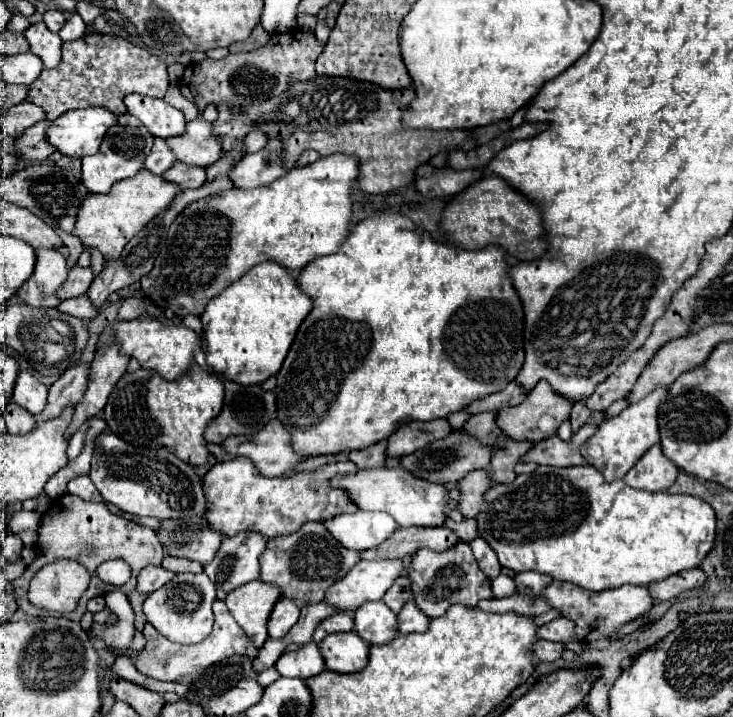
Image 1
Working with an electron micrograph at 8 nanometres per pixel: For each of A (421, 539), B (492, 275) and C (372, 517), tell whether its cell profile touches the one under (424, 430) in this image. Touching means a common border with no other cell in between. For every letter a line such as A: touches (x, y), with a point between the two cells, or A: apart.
A: apart
B: touches (415, 421)
C: apart

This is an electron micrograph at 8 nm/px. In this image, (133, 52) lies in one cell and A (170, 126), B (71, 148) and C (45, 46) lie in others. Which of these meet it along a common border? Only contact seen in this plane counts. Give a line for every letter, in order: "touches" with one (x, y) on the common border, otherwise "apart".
A: touches (138, 94)
B: touches (87, 106)
C: touches (60, 58)

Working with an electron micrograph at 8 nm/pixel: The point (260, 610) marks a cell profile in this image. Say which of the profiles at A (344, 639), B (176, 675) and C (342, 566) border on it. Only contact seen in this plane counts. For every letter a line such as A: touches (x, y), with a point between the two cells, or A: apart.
A: apart
B: touches (240, 625)
C: touches (272, 584)

